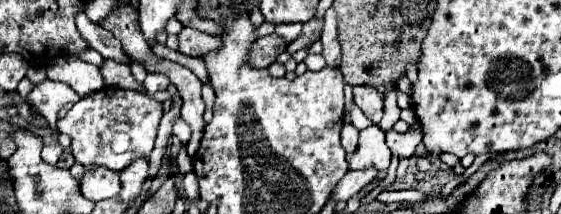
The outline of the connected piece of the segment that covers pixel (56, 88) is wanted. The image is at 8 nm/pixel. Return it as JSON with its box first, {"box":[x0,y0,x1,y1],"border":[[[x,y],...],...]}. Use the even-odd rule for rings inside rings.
{"box":[25,79,81,139],"border":[[[45,79],[45,81],[37,83],[37,85],[33,85],[31,93],[25,99],[33,109],[39,111],[39,115],[43,115],[47,119],[49,127],[54,131],[53,137],[57,139],[59,131],[56,123],[59,111],[67,103],[77,103],[81,97],[67,83]]]}

